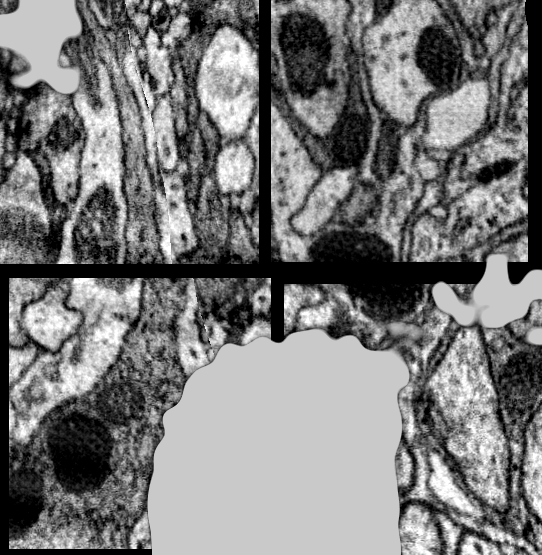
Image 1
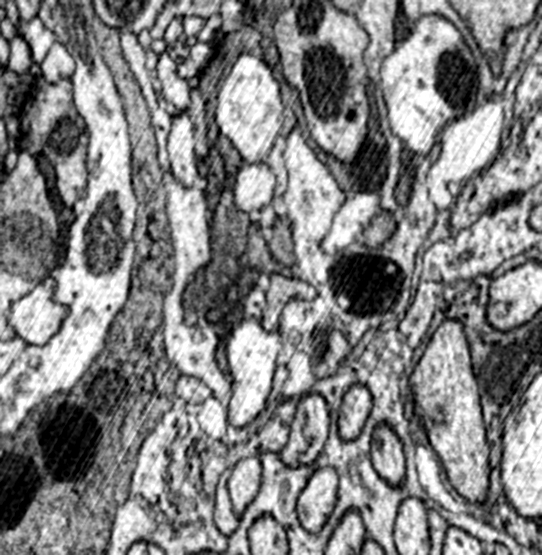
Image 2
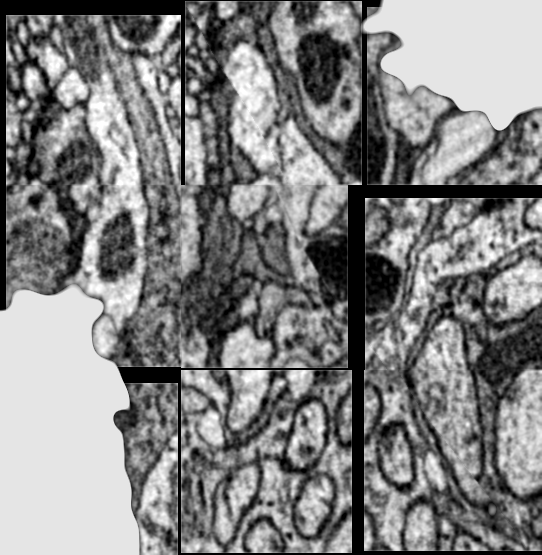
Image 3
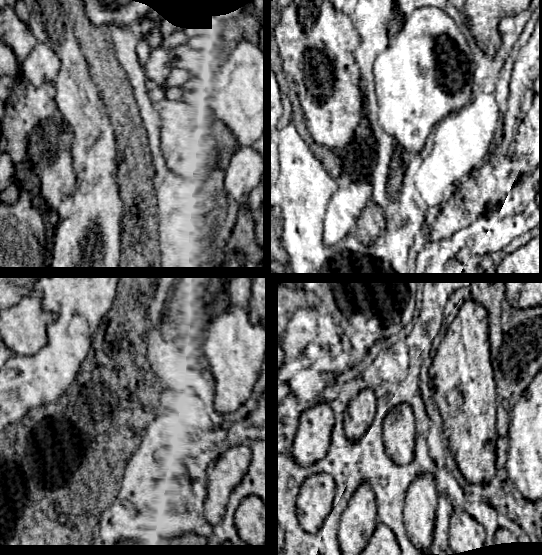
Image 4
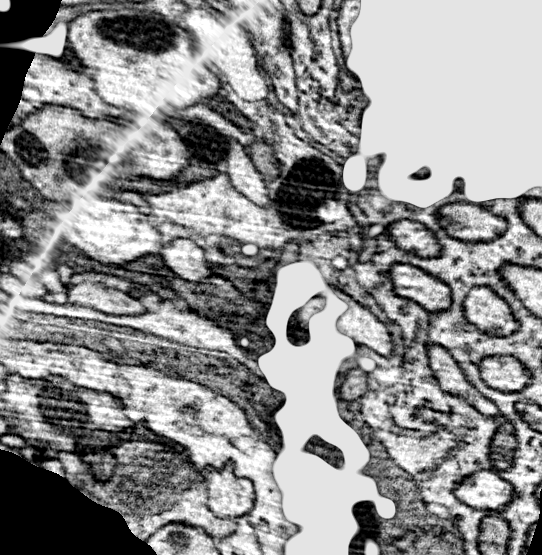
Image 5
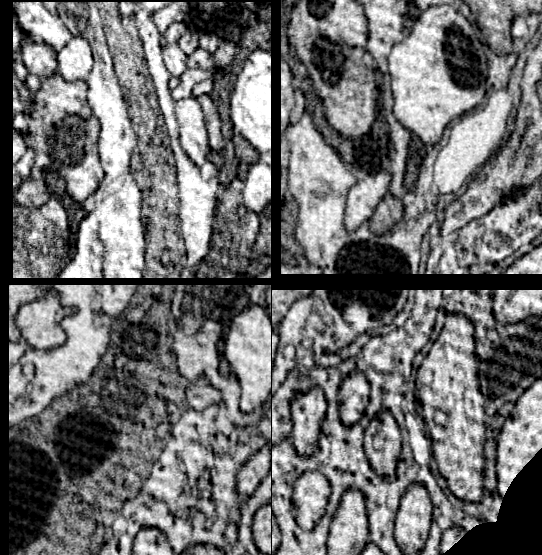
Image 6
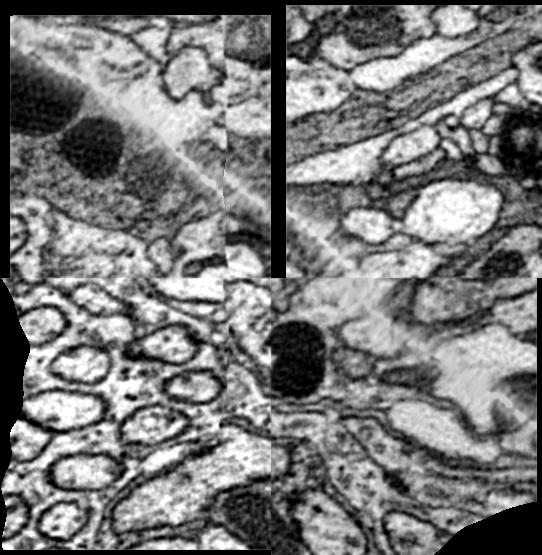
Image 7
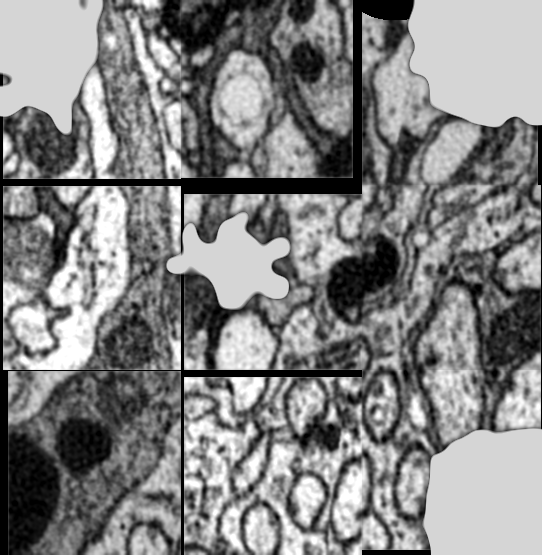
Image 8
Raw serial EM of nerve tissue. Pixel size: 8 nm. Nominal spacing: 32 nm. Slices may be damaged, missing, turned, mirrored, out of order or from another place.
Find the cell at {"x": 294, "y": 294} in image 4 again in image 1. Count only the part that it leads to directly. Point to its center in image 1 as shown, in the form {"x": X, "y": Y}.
{"x": 296, "y": 295}

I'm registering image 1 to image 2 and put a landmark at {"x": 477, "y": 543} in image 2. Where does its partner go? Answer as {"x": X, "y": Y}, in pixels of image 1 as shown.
{"x": 496, "y": 547}

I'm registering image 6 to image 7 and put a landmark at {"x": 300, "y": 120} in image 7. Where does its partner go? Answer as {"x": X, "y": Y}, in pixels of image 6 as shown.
{"x": 144, "y": 230}

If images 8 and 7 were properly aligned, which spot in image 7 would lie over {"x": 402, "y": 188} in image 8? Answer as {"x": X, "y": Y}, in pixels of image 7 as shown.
{"x": 375, "y": 384}

